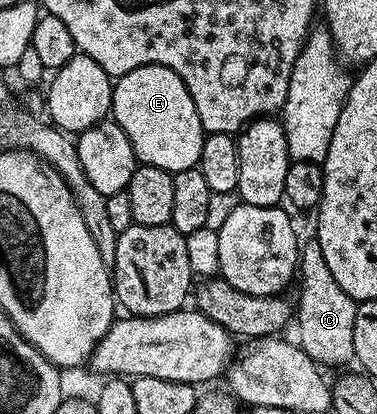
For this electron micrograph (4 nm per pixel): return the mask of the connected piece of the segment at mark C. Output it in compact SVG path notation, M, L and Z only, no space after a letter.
M309 238L309 241L302 243L299 250L297 274L299 282L301 278L301 288L295 306L295 324L299 326L297 340L301 349L307 352L313 361L321 366L327 366L327 364L341 366L348 361L351 362L354 359L354 324L358 303L356 299L347 295L347 292L343 291L343 288L336 283L335 276L332 275L327 262L323 259L322 248L315 238Z

